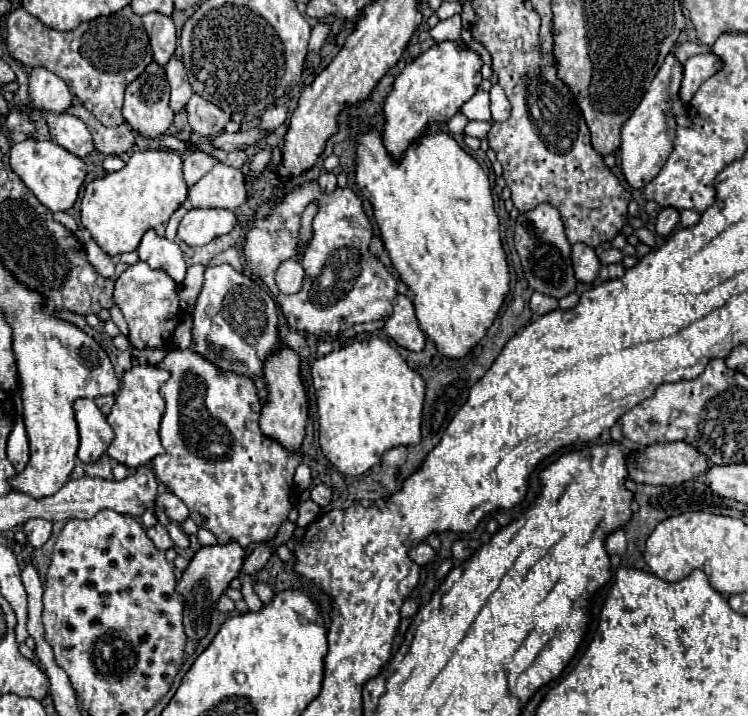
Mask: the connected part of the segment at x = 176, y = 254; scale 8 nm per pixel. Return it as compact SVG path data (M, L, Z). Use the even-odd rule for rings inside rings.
M148 230L138 245L138 256L154 270L168 272L174 282L182 284L186 274L186 264L182 258L182 250L176 242L170 242L168 238L160 238L154 230Z

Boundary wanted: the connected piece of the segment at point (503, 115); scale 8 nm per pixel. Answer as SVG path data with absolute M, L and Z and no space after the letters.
M494 84L489 91L491 120L498 122L507 120L510 117L511 106L502 88Z

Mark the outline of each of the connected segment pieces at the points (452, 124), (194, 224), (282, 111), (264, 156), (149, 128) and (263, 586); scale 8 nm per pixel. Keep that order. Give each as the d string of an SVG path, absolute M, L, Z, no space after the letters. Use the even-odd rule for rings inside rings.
M458 112L454 118L450 118L448 120L448 132L450 134L462 134L462 130L464 130L464 126L466 126L466 116L462 114L462 112Z
M192 208L178 226L178 238L188 246L204 246L234 230L238 218L226 208Z
M284 104L280 106L274 106L270 110L266 110L262 116L260 116L260 126L264 130L276 130L280 124L284 124L284 120L288 118L288 108Z
M266 146L266 150L262 150L260 154L256 154L256 156L252 158L250 174L252 174L252 176L258 176L258 174L264 170L264 166L268 164L268 160L270 160L270 146Z
M156 62L148 64L146 70L126 88L126 100L124 100L122 114L124 114L124 120L132 126L132 130L148 138L162 136L170 128L174 120L174 110L170 108L170 86L164 74L164 66Z
M257 581L255 583L254 591L258 595L258 597L260 597L260 600L266 604L271 602L274 596L274 592L272 590L271 585L261 582L261 581Z

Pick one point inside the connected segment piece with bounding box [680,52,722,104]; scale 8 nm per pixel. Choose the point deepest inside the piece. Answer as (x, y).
(698, 68)

